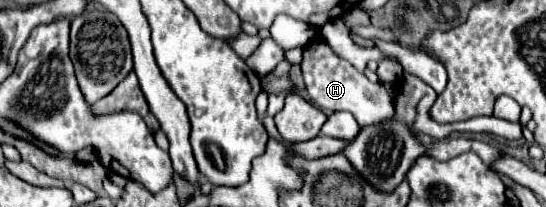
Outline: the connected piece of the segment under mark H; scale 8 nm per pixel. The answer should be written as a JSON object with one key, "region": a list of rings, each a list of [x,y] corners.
{"region":[[[322,35],[314,37],[302,53],[302,77],[306,83],[306,91],[310,101],[322,111],[350,111],[360,125],[370,125],[376,121],[390,119],[394,115],[394,105],[386,87],[380,83],[368,81],[368,77],[356,71],[346,59],[342,59],[334,49],[326,43]]]}

